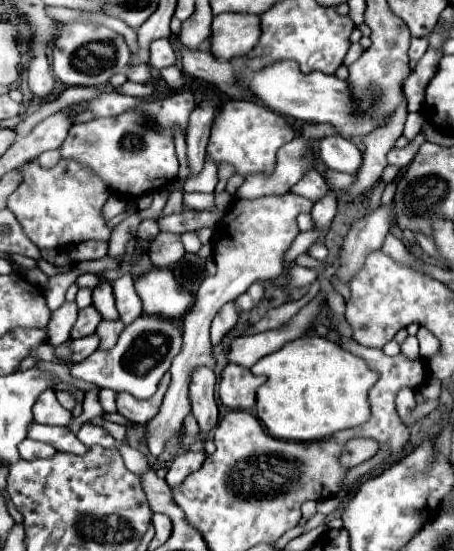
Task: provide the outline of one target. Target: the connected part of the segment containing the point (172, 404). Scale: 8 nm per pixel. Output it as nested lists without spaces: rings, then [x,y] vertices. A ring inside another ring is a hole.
[[[291,193],[285,195],[267,195],[257,199],[237,199],[229,207],[229,215],[215,227],[213,233],[213,259],[217,263],[217,275],[211,279],[205,279],[195,295],[195,305],[189,311],[189,315],[183,321],[183,347],[181,353],[173,359],[171,367],[171,385],[165,393],[163,405],[159,413],[147,423],[147,445],[151,455],[161,455],[165,447],[165,439],[169,435],[175,435],[181,431],[183,419],[187,413],[191,413],[189,407],[189,379],[191,373],[205,365],[215,365],[215,359],[211,355],[211,341],[209,341],[209,325],[215,313],[221,309],[223,303],[237,299],[241,293],[247,291],[247,287],[259,279],[275,279],[283,273],[283,259],[287,249],[291,247],[293,239],[299,235],[297,227],[297,215],[311,213],[313,201],[305,197],[297,197]]]

